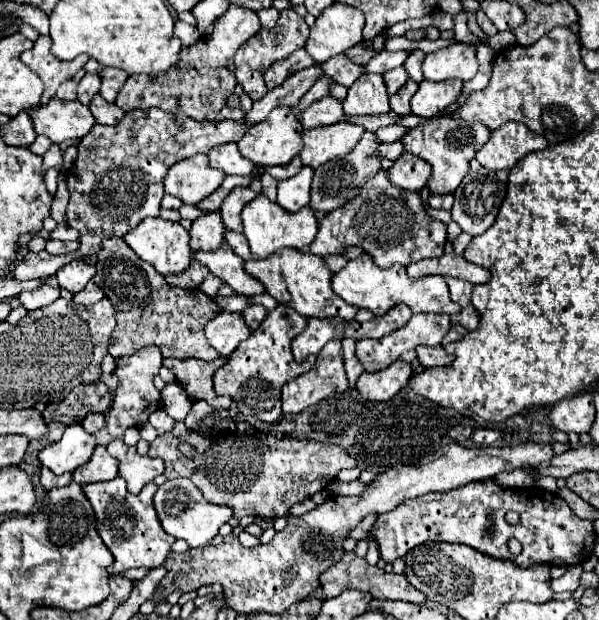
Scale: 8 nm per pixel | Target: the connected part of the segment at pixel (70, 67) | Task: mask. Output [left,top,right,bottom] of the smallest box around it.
[20,36,88,104]

